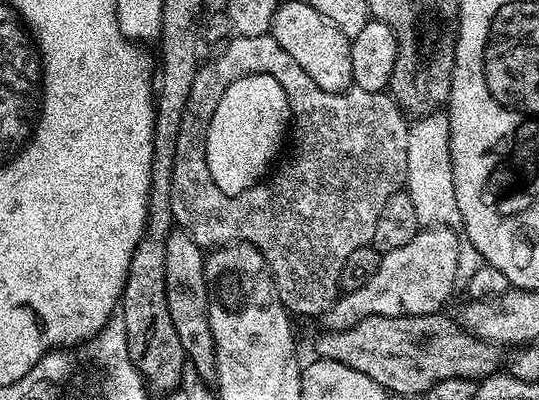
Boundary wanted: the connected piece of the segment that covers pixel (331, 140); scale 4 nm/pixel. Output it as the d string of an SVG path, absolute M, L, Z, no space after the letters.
M293 56L284 58L283 62L287 62L287 66L291 66L291 106L295 106L295 110L299 113L297 136L301 145L299 150L295 150L295 158L291 158L291 166L287 166L287 170L283 170L283 174L280 175L281 180L275 178L275 182L271 182L271 184L283 182L283 186L285 186L285 188L281 188L281 184L279 184L277 192L283 192L285 198L281 198L281 196L277 198L277 210L273 210L273 220L261 220L259 224L253 224L253 228L247 230L249 241L246 245L255 246L263 254L263 258L267 262L267 269L271 271L271 279L275 282L275 291L292 315L319 314L319 316L323 316L326 315L327 309L335 303L335 299L340 297L339 281L346 258L357 248L371 245L373 232L377 228L377 216L381 213L385 200L389 200L389 196L400 193L404 189L407 180L407 149L409 148L407 132L409 122L404 111L399 109L398 102L391 97L390 93L365 92L354 88L345 90L342 94L325 92L325 88L317 88L317 84L313 84L312 78L305 76L301 64L297 64L297 60L293 60Z

